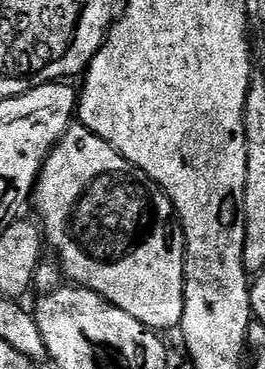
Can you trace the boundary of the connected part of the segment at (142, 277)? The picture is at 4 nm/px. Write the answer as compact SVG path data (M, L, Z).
M71 125L65 136L54 145L53 152L46 157L42 171L38 173L38 181L34 183L32 206L38 209L36 218L41 225L45 245L55 250L51 251L56 255L63 275L73 285L83 286L86 290L104 296L106 302L128 312L128 316L140 320L140 324L144 324L148 330L163 332L162 330L170 330L173 326L174 329L181 327L186 303L186 238L182 235L181 225L174 213L174 205L170 203L169 196L144 171L137 170L123 154L113 150L110 143L93 134L87 126Z

